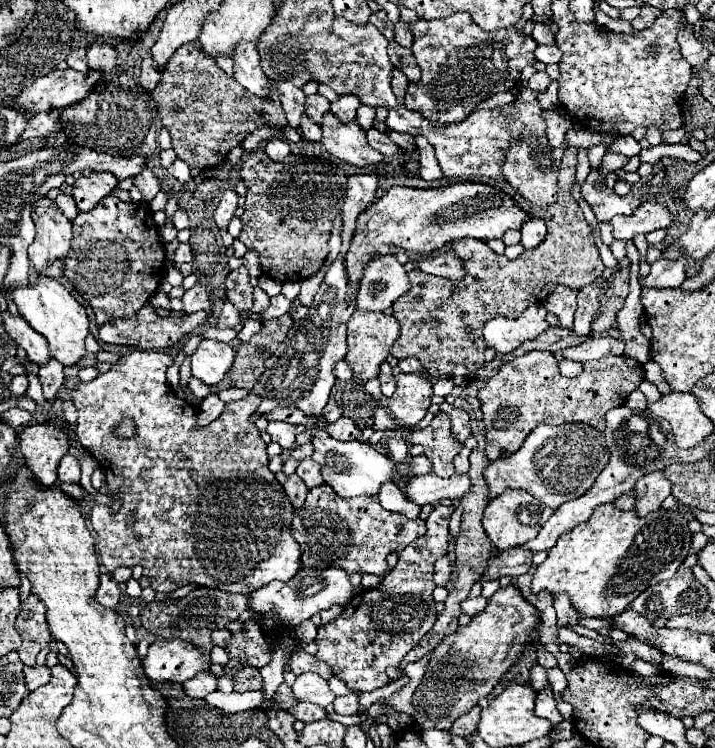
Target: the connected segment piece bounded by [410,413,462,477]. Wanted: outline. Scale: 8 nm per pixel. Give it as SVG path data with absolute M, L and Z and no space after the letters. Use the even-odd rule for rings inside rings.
M438 413L428 427L410 431L410 443L424 447L424 455L432 463L432 473L440 477L454 475L452 461L460 453L462 445L454 441L450 433L450 417L446 413Z

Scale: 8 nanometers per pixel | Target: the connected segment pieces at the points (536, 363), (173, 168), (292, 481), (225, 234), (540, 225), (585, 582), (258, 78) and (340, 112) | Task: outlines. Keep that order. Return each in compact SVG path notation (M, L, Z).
M530 351L522 357L516 357L510 363L504 363L496 375L492 375L486 385L480 389L478 399L480 399L480 411L482 411L482 419L486 425L486 457L490 461L502 459L512 455L516 449L520 449L520 445L524 443L524 439L528 437L528 433L540 425L540 423L552 423L552 425L562 425L562 423L586 423L596 427L598 431L606 429L606 421L604 415L608 409L624 405L626 397L638 389L638 385L644 381L644 371L642 365L630 357L602 357L598 361L586 361L584 363L584 371L582 375L568 379L560 373L556 357L552 353L546 351Z
M177 159L168 168L168 171L174 178L176 178L181 183L188 183L192 179L188 165L180 159Z
M282 471L276 473L276 479L278 479L280 485L284 487L284 491L286 491L290 503L292 503L294 507L302 507L304 501L306 501L306 493L308 493L304 481L302 481L296 473L286 475L286 473L282 473Z
M230 189L230 191L226 191L222 195L222 199L220 199L220 203L218 203L216 211L214 211L214 221L216 221L218 229L220 229L220 235L222 235L222 241L224 241L226 247L232 247L232 241L234 241L234 237L230 235L226 227L229 226L230 221L234 217L234 212L238 207L238 199L238 194Z
M532 217L532 219L528 219L528 221L522 225L520 233L522 233L520 245L524 245L524 249L534 249L534 247L538 247L538 245L544 241L544 237L546 237L546 223L544 223L544 219L540 219L540 217Z
M600 505L592 517L578 527L564 533L552 551L548 551L548 559L538 565L532 581L532 593L540 593L548 589L554 593L568 593L574 609L586 617L614 617L622 613L630 603L650 585L664 581L676 573L676 569L684 563L686 555L690 553L692 533L688 529L688 519L682 517L678 511L658 509L648 517L638 517L634 509L620 511L616 505Z
M244 41L236 45L232 61L234 61L234 79L256 97L266 97L270 79L264 75L260 67L260 55L256 51L256 43Z
M342 95L338 101L332 103L330 111L344 123L352 121L356 117L356 111L360 107L360 99L356 99L354 95Z

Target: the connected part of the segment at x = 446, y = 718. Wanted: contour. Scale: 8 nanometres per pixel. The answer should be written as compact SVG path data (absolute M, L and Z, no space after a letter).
M514 585L500 587L484 613L476 615L470 625L448 635L432 651L434 659L430 661L422 683L412 695L412 719L416 729L450 731L456 717L462 717L468 713L468 709L472 709L472 705L478 705L478 701L498 685L502 675L516 663L516 659L520 659L538 623L538 609L534 609Z

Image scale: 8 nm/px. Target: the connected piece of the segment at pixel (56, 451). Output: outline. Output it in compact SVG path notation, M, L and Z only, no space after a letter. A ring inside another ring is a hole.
M48 421L40 425L28 425L22 429L20 451L26 459L26 465L32 469L42 485L54 485L58 479L56 467L60 459L68 453L68 437L66 429Z

